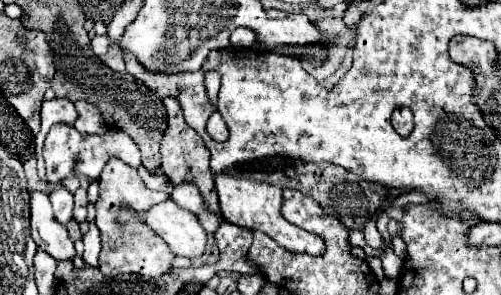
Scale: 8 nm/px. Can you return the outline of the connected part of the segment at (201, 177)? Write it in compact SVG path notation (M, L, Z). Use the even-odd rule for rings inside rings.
M163 98L163 104L167 108L167 116L169 116L169 126L165 130L165 138L161 142L161 168L163 168L163 174L173 182L173 184L181 184L185 178L191 178L203 198L207 200L209 208L213 212L219 212L219 202L217 202L217 192L215 192L215 186L213 186L213 174L209 170L209 150L205 148L201 136L187 126L183 114L181 114L181 104L175 100L175 98Z

